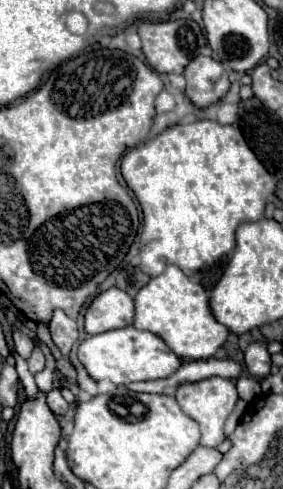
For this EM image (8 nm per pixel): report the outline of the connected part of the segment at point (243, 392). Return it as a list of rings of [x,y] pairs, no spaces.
[[[240,376],[236,380],[236,388],[238,388],[238,396],[244,398],[246,402],[254,402],[256,398],[262,396],[262,390],[260,390],[260,384],[256,378],[250,378],[250,376]]]

